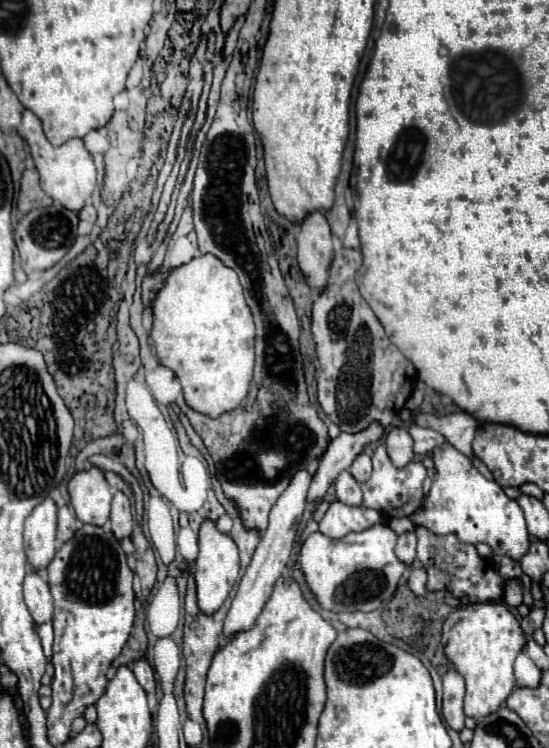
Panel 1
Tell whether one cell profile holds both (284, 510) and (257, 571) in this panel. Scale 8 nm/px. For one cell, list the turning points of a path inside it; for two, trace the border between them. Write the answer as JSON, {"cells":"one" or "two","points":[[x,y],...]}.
{"cells":"one","points":[[269,539]]}

